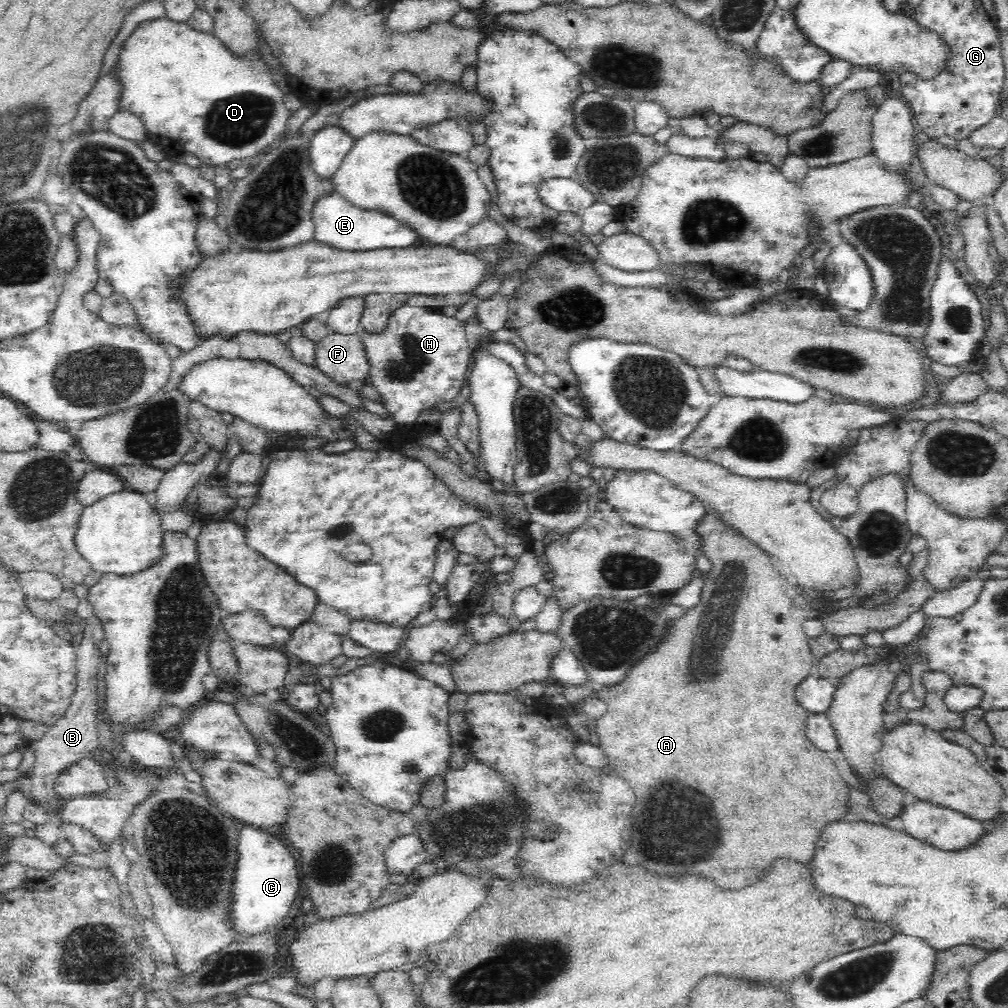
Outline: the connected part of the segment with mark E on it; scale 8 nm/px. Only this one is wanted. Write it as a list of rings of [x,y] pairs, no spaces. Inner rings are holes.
[[[337,191],[330,194],[321,193],[316,204],[314,204],[312,220],[315,226],[314,239],[342,250],[400,249],[421,242],[418,231],[412,225],[408,225],[406,221],[400,221],[388,213],[378,211],[378,209],[360,208],[358,205],[347,201]]]

